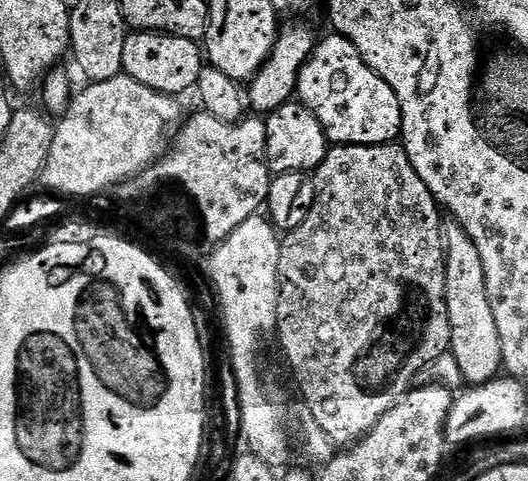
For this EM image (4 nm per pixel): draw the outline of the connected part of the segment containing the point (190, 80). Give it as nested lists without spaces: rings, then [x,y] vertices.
[[[133,31],[126,34],[122,72],[139,81],[139,85],[147,85],[147,89],[181,97],[184,91],[192,92],[196,88],[202,66],[202,48],[192,39],[162,35],[160,31]]]

